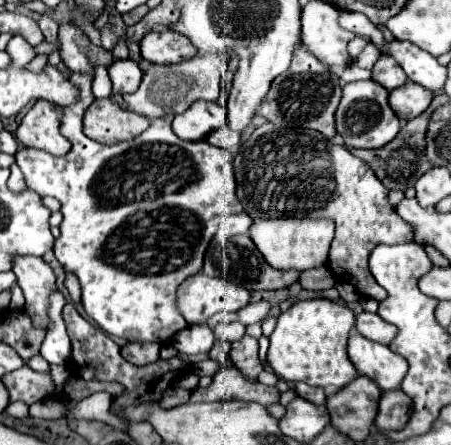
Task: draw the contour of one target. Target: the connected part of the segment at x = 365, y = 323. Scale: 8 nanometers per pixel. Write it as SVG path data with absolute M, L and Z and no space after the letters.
M361 312L357 316L355 328L365 338L381 342L381 344L389 344L397 336L397 332L399 332L395 326L391 326L389 322L385 322L383 318L379 318L377 314L371 314L371 312Z

